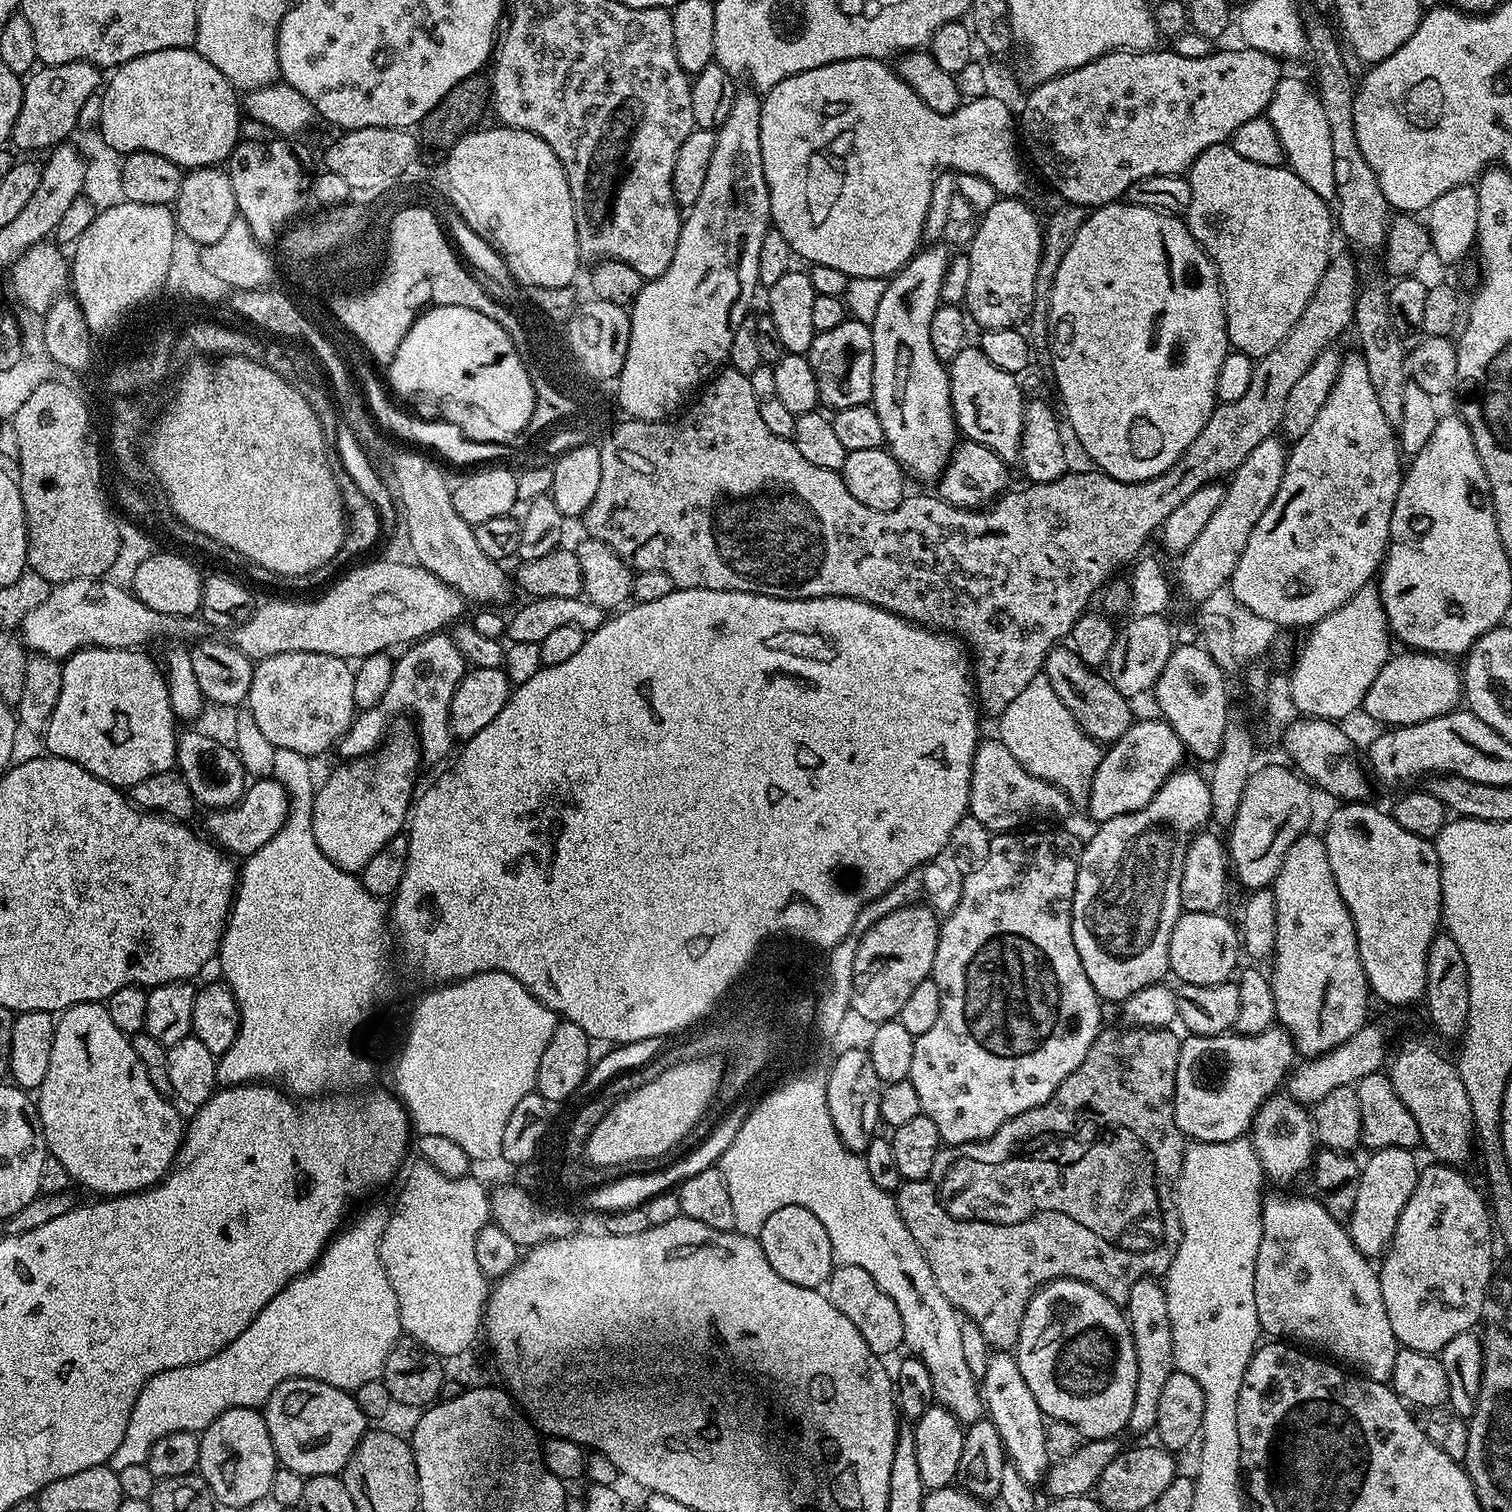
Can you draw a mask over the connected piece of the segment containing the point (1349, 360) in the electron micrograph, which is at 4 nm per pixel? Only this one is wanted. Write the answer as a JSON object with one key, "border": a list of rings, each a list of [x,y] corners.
{"border":[[[1353,350],[1349,356],[1345,355],[1340,362],[1338,370],[1338,378],[1334,382],[1334,386],[1330,390],[1330,398],[1326,398],[1326,406],[1322,406],[1322,410],[1318,410],[1318,418],[1314,418],[1310,430],[1306,430],[1306,434],[1302,434],[1302,438],[1295,441],[1291,445],[1288,453],[1288,464],[1284,468],[1284,477],[1282,478],[1282,486],[1278,486],[1278,494],[1274,494],[1274,502],[1270,502],[1270,506],[1266,506],[1266,514],[1262,514],[1262,518],[1258,518],[1258,526],[1254,526],[1254,530],[1250,530],[1250,538],[1246,542],[1246,550],[1242,550],[1242,554],[1238,558],[1238,566],[1234,570],[1230,581],[1230,589],[1232,588],[1232,596],[1237,600],[1236,604],[1241,609],[1248,609],[1258,615],[1269,625],[1279,626],[1281,628],[1304,628],[1317,624],[1322,618],[1326,618],[1326,614],[1330,614],[1334,610],[1338,610],[1338,606],[1345,604],[1350,598],[1354,598],[1354,594],[1358,594],[1358,590],[1362,590],[1367,584],[1373,583],[1374,577],[1381,571],[1384,558],[1388,550],[1388,535],[1390,534],[1390,514],[1394,510],[1394,498],[1398,498],[1398,490],[1402,479],[1402,464],[1400,468],[1400,460],[1402,461],[1402,453],[1398,443],[1398,432],[1390,426],[1390,422],[1386,422],[1386,414],[1382,414],[1382,406],[1378,406],[1378,398],[1374,395],[1374,386],[1370,382],[1370,370],[1366,370],[1366,362],[1363,355],[1359,351]]]}

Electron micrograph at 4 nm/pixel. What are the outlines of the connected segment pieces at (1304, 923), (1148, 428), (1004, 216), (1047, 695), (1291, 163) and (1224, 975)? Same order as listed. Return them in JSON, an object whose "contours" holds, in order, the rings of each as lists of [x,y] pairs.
{"contours":[[[[1319,835],[1300,836],[1286,852],[1284,864],[1271,885],[1276,903],[1276,947],[1270,957],[1274,1010],[1279,1027],[1285,1028],[1296,1043],[1301,1057],[1322,1056],[1369,1023],[1370,989],[1358,954],[1354,918],[1342,898],[1334,870],[1330,868],[1326,846]]],[[[1113,202],[1095,209],[1085,219],[1082,230],[1078,230],[1074,242],[1070,242],[1070,250],[1066,250],[1066,258],[1062,258],[1062,266],[1058,266],[1058,274],[1054,278],[1054,290],[1050,298],[1048,330],[1052,372],[1056,375],[1056,388],[1060,391],[1060,400],[1064,403],[1068,424],[1072,427],[1077,442],[1084,447],[1085,454],[1096,463],[1093,465],[1099,471],[1127,484],[1149,480],[1170,470],[1170,466],[1174,466],[1174,462],[1182,458],[1190,442],[1194,442],[1194,438],[1202,434],[1202,426],[1206,426],[1210,414],[1218,403],[1216,399],[1218,370],[1222,370],[1222,362],[1228,357],[1230,345],[1224,313],[1224,289],[1220,287],[1220,275],[1209,260],[1207,252],[1192,237],[1187,223],[1179,215],[1159,212],[1153,208],[1127,202]]],[[[997,198],[994,206],[986,210],[980,217],[980,225],[972,236],[972,245],[966,249],[970,262],[970,282],[966,286],[963,307],[973,325],[980,324],[985,328],[1014,328],[1024,323],[1032,315],[1034,298],[1036,297],[1036,275],[1040,261],[1040,238],[1042,220],[1032,213],[1028,204],[1020,200],[1004,200]]],[[[1044,675],[1036,676],[1034,682],[1006,706],[998,723],[998,739],[1030,774],[1055,782],[1072,802],[1087,801],[1092,779],[1100,765],[1101,745],[1082,731]]],[[[1281,79],[1280,85],[1274,90],[1272,101],[1268,104],[1266,113],[1269,122],[1274,126],[1278,138],[1284,147],[1287,167],[1314,190],[1323,200],[1332,202],[1338,196],[1338,162],[1334,158],[1334,146],[1330,146],[1330,122],[1326,122],[1326,110],[1322,110],[1322,102],[1315,91],[1300,96],[1300,84],[1296,80]]],[[[1184,912],[1170,934],[1168,966],[1171,975],[1177,976],[1180,984],[1214,986],[1227,984],[1237,971],[1236,962],[1240,959],[1239,931],[1220,912]]]]}

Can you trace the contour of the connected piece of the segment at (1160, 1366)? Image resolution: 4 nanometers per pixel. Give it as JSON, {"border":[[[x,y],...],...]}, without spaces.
{"border":[[[1149,1278],[1140,1280],[1134,1284],[1134,1290],[1130,1292],[1130,1298],[1126,1305],[1126,1315],[1130,1334],[1134,1338],[1134,1358],[1138,1358],[1138,1382],[1134,1390],[1134,1406],[1130,1410],[1127,1431],[1151,1433],[1158,1422],[1158,1402],[1161,1401],[1161,1393],[1165,1383],[1169,1381],[1172,1372],[1176,1371],[1174,1362],[1174,1330],[1170,1326],[1170,1310],[1168,1309],[1168,1296],[1164,1293],[1163,1283]]]}

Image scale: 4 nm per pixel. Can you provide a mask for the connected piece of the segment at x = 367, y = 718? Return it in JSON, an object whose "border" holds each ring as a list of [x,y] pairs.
{"border":[[[437,634],[415,641],[400,654],[400,661],[393,666],[392,677],[389,678],[380,701],[373,708],[368,706],[357,711],[351,726],[339,740],[338,751],[344,755],[341,757],[367,756],[380,747],[389,735],[390,725],[393,723],[391,720],[403,712],[409,712],[416,719],[420,754],[427,763],[429,760],[430,763],[436,764],[448,755],[453,755],[454,737],[452,729],[448,727],[448,711],[454,698],[454,690],[466,671],[466,661],[460,653],[460,648],[451,635]]]}

